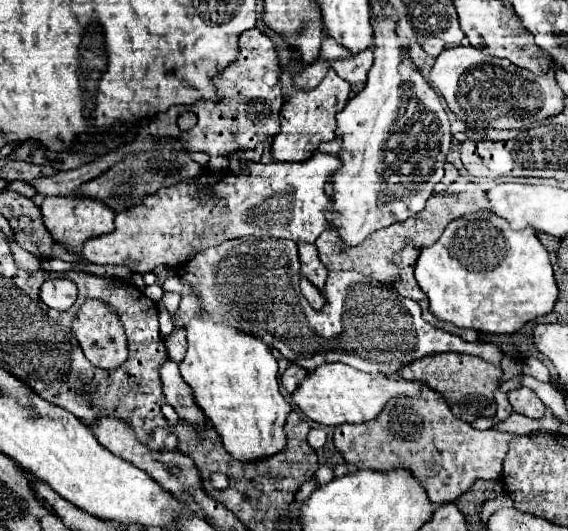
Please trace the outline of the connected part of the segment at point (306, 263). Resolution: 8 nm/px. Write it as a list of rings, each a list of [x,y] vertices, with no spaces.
[[[298,243],[298,253],[300,253],[302,275],[306,275],[306,279],[322,291],[328,271],[326,271],[326,267],[322,265],[322,261],[318,257],[316,245],[314,243]]]

